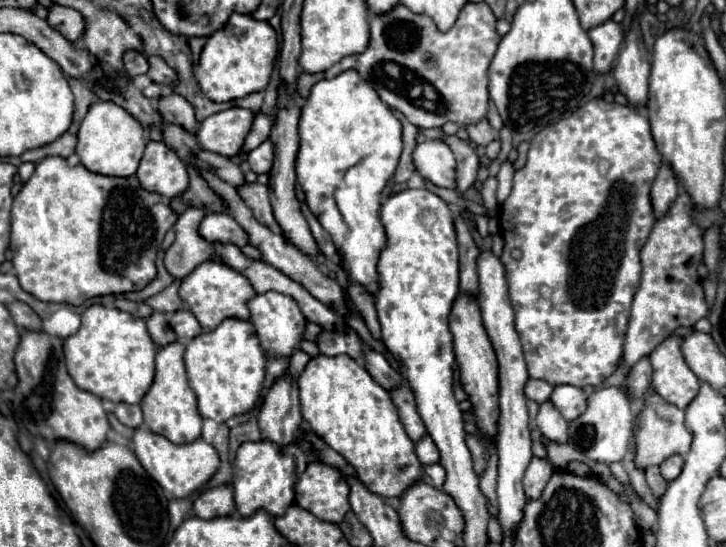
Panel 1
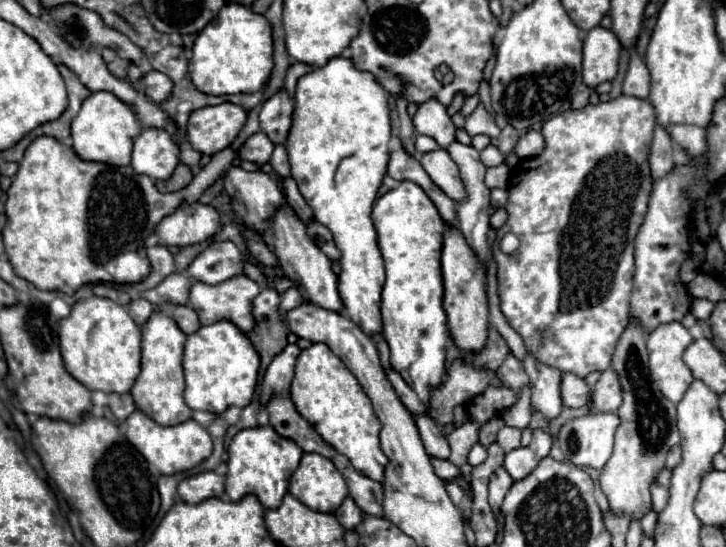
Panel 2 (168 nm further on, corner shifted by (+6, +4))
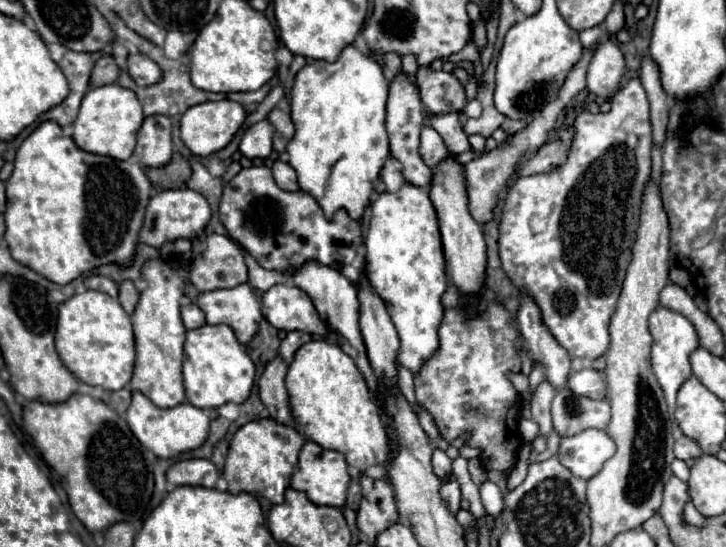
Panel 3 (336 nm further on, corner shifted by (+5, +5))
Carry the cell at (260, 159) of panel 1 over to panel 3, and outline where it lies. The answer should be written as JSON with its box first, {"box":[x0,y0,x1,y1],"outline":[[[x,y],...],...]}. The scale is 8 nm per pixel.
{"box":[239,120,273,158],"outline":[[[261,120],[257,124],[253,124],[251,128],[247,128],[239,150],[243,156],[247,158],[269,158],[269,154],[273,152],[271,146],[271,138],[273,138],[273,128],[267,120]]]}

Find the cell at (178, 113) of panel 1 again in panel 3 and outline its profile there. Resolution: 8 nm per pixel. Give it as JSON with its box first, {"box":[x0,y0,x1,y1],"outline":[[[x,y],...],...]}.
{"box":[127,54,163,86],"outline":[[[145,54],[129,56],[127,58],[127,66],[129,66],[129,76],[139,86],[153,86],[153,84],[161,82],[161,78],[163,78],[161,68],[153,60],[149,60]]]}

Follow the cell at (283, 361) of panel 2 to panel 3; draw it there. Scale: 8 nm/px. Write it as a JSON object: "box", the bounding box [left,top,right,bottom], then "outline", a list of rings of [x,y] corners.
{"box":[279,332,311,364],"outline":[[[289,332],[287,338],[281,342],[281,348],[279,348],[279,356],[283,358],[283,362],[285,362],[285,364],[291,364],[295,352],[297,352],[305,342],[309,342],[309,340],[311,340],[309,334],[303,334],[303,332]]]}

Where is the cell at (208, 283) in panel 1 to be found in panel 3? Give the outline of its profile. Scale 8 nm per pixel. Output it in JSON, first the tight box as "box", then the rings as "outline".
{"box":[197,282,263,344],"outline":[[[247,282],[227,290],[203,292],[197,298],[197,306],[205,312],[209,324],[231,326],[241,344],[247,344],[255,336],[263,318],[259,296]]]}

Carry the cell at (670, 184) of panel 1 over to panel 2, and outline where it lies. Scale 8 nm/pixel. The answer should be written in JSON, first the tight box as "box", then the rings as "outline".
{"box":[650,125,674,179],"outline":[[[662,125],[654,127],[654,139],[652,139],[652,151],[650,151],[650,165],[652,165],[652,177],[660,179],[668,171],[674,169],[674,143],[668,131]]]}

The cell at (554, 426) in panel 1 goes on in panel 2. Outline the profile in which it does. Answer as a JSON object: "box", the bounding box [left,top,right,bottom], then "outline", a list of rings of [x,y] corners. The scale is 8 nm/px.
{"box":[524,353,562,421],"outline":[[[526,353],[524,369],[530,377],[532,409],[540,411],[548,421],[558,417],[558,413],[562,411],[562,397],[560,397],[562,371],[538,361],[532,353]]]}

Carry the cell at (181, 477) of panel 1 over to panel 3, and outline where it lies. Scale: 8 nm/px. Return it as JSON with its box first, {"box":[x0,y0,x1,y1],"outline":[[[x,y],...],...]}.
{"box":[125,392,211,460],"outline":[[[133,392],[133,400],[125,414],[125,420],[131,426],[131,432],[137,436],[137,440],[147,450],[151,450],[157,458],[163,458],[163,460],[177,458],[183,452],[191,452],[203,446],[203,442],[209,436],[209,422],[211,422],[201,408],[195,408],[191,404],[179,404],[175,408],[161,410],[153,406],[151,400],[139,392]]]}

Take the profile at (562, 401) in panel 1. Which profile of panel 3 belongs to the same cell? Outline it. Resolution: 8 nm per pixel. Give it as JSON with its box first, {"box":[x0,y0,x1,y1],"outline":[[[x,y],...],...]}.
{"box":[569,370,605,398],"outline":[[[579,370],[569,376],[569,390],[587,398],[605,398],[605,380],[597,370]]]}

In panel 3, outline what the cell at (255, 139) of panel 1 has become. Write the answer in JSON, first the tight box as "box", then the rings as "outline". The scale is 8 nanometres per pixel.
{"box":[5,122,153,284],"outline":[[[43,122],[17,150],[15,170],[5,188],[5,240],[9,244],[13,260],[17,260],[19,264],[35,270],[55,284],[69,284],[81,274],[103,264],[133,264],[145,208],[153,194],[153,186],[145,172],[141,172],[141,164],[83,152],[75,146],[73,138],[61,134],[57,122]]]}

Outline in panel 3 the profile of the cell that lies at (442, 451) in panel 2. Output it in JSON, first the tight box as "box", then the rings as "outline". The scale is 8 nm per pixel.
{"box":[433,450,451,480],"outline":[[[443,450],[433,452],[433,470],[435,474],[439,474],[441,480],[451,474],[451,458]]]}

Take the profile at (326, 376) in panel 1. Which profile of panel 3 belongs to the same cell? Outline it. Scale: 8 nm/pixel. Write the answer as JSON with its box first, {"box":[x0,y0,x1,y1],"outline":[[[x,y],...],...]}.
{"box":[285,340,389,472],"outline":[[[311,340],[311,342],[303,344],[295,352],[295,360],[289,364],[285,386],[289,392],[289,400],[291,400],[295,428],[305,438],[309,438],[311,442],[315,442],[327,450],[345,454],[347,464],[351,468],[357,468],[359,472],[365,472],[369,466],[387,462],[389,438],[387,438],[387,430],[381,422],[379,406],[371,398],[371,392],[369,392],[369,386],[367,386],[363,374],[357,370],[355,362],[339,346],[331,346],[331,342],[327,342],[327,340]]]}

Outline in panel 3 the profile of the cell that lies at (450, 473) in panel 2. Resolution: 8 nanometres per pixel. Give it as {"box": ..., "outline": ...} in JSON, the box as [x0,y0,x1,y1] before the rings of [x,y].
{"box":[441,474,461,514],"outline":[[[453,474],[443,478],[441,494],[443,494],[443,500],[451,506],[451,512],[455,514],[459,510],[459,502],[461,502],[461,488],[459,488],[459,482],[457,482],[457,478]]]}

